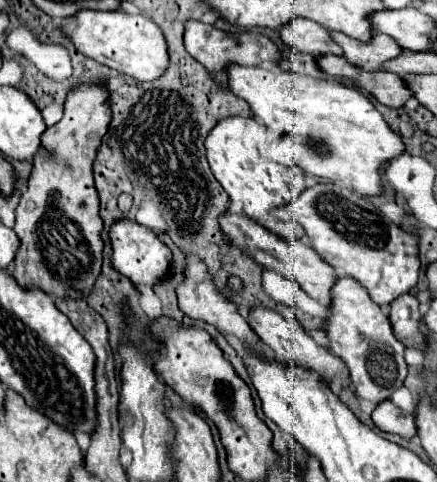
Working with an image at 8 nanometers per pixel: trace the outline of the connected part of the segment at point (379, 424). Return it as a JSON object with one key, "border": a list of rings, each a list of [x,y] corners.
{"border":[[[383,401],[379,403],[379,407],[371,413],[371,419],[375,423],[377,429],[399,435],[403,439],[413,439],[417,435],[417,425],[411,413],[399,409],[397,405],[393,405],[391,401]]]}

